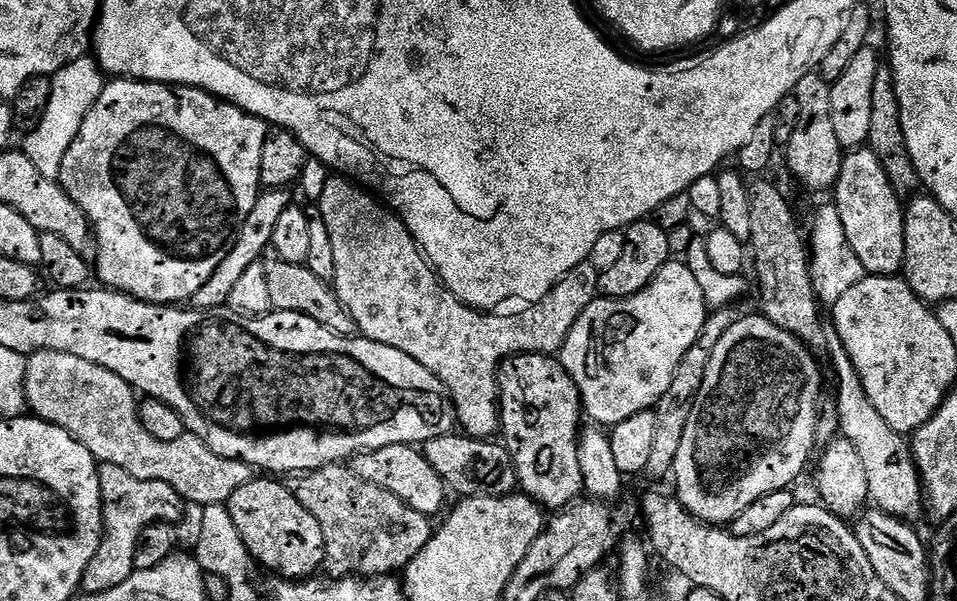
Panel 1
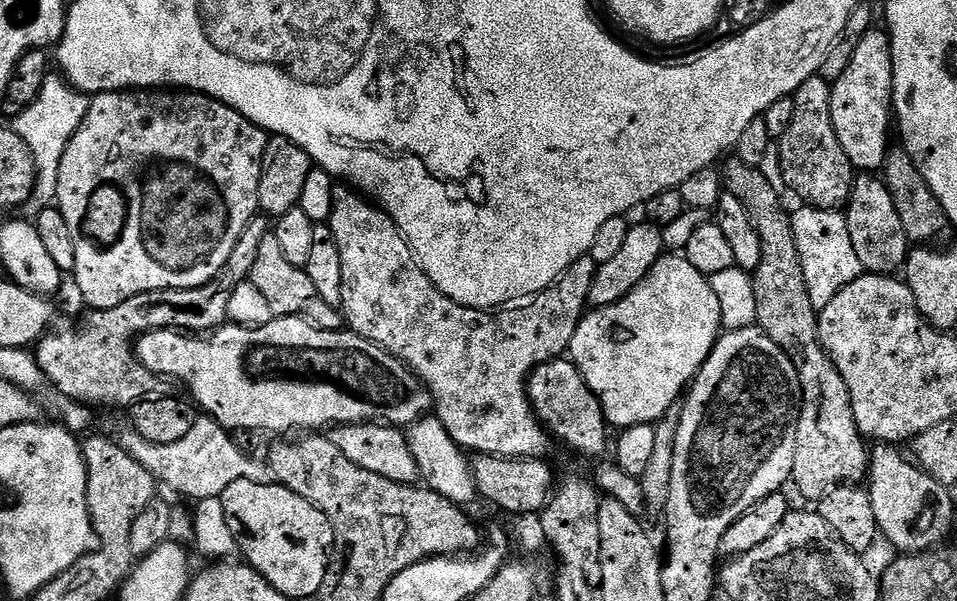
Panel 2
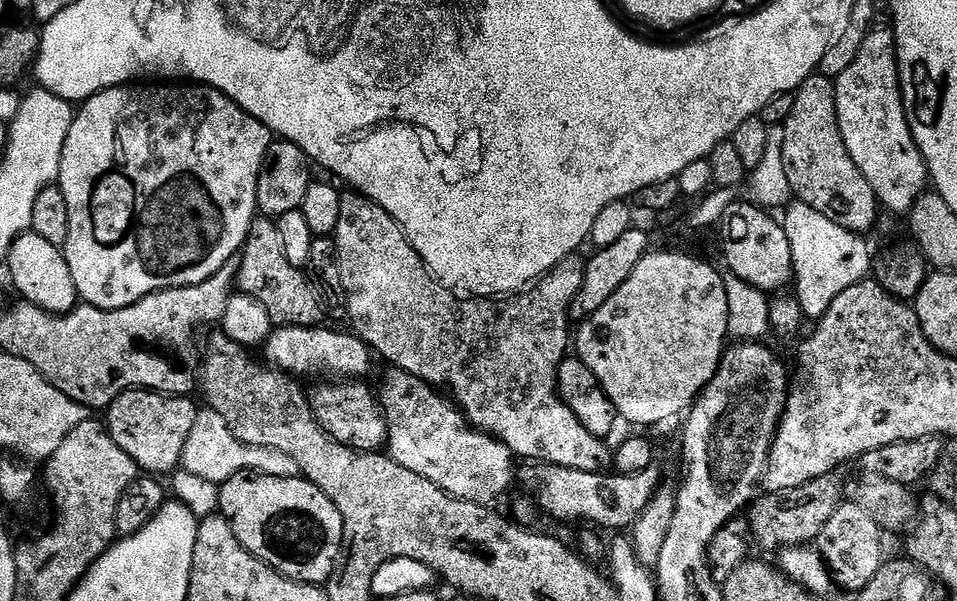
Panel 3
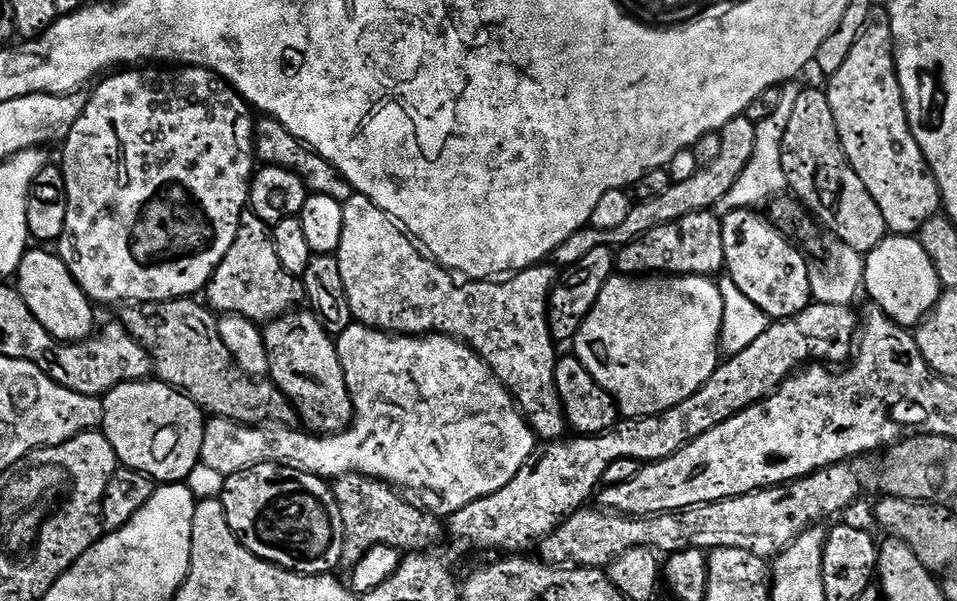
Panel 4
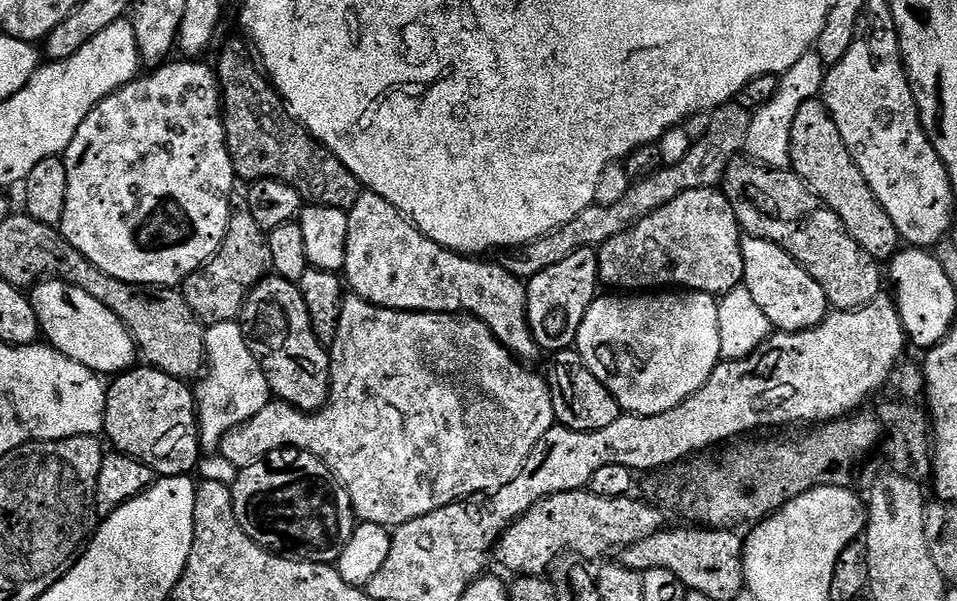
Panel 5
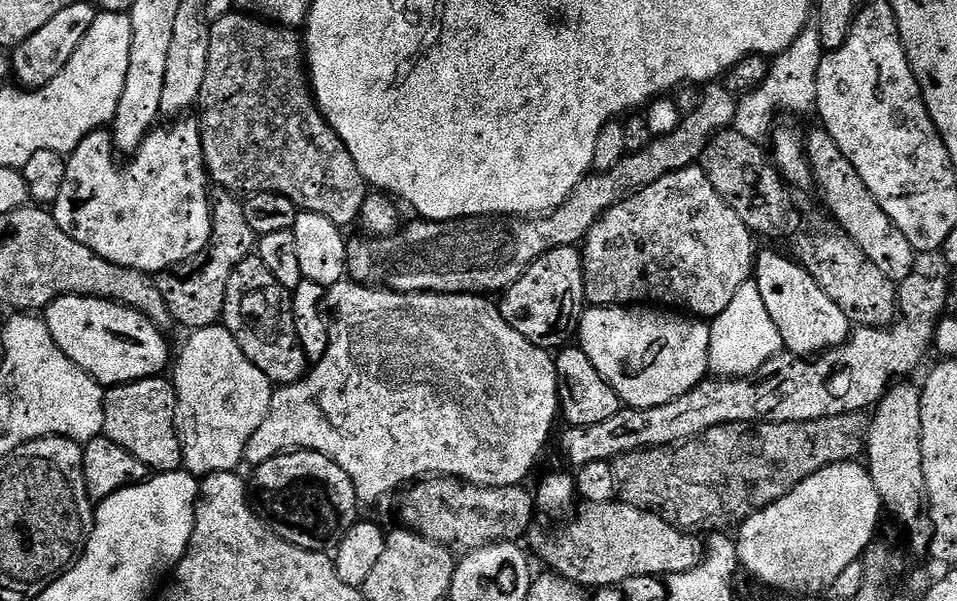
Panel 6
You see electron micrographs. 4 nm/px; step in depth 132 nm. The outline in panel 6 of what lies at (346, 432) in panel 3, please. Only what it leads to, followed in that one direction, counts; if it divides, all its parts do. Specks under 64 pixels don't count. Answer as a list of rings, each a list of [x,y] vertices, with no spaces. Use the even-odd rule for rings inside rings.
[[[258,254],[247,256],[234,274],[230,274],[222,324],[234,334],[238,346],[242,346],[242,354],[246,354],[246,358],[254,362],[273,385],[297,384],[309,371],[298,330],[294,330],[291,291],[270,274],[266,262],[262,262]]]

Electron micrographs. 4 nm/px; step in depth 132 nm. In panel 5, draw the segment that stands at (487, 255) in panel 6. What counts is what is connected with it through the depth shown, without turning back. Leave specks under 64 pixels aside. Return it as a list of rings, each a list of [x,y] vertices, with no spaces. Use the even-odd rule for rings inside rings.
[[[740,103],[723,104],[721,108],[715,109],[711,113],[712,121],[708,124],[708,129],[704,132],[704,137],[697,139],[693,143],[690,154],[682,158],[682,162],[670,164],[659,168],[654,174],[629,183],[626,194],[622,200],[614,206],[605,208],[593,206],[582,210],[566,226],[556,228],[548,235],[531,240],[523,245],[515,253],[512,261],[507,261],[506,267],[522,281],[529,281],[534,274],[542,274],[546,266],[554,266],[554,262],[562,262],[562,258],[570,258],[574,250],[579,248],[599,249],[614,234],[622,234],[631,224],[637,224],[644,216],[649,216],[654,210],[666,206],[666,202],[673,200],[678,194],[686,190],[698,190],[699,188],[714,188],[723,181],[726,170],[746,149],[746,138],[750,134],[750,122],[752,112],[744,108]]]

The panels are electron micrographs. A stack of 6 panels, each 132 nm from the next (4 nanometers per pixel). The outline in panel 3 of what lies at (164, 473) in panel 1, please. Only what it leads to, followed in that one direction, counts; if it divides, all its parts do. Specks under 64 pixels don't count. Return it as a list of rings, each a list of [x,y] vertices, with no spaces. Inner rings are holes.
[[[200,410],[196,413],[194,430],[190,430],[190,438],[186,438],[182,468],[185,473],[195,476],[197,481],[219,486],[240,472],[275,476],[278,472],[276,460],[278,461],[277,453],[270,449],[255,448],[234,438],[217,412]]]

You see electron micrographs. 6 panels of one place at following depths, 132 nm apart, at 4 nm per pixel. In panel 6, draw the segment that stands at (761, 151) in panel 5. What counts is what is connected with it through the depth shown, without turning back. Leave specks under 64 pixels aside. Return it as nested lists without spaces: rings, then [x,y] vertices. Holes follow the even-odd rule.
[[[810,22],[804,27],[802,34],[798,34],[794,43],[769,63],[768,73],[760,86],[739,97],[734,125],[736,132],[751,140],[764,142],[771,137],[779,112],[811,113],[816,107],[818,66],[822,66],[824,53],[822,38],[818,38],[818,26],[815,22]]]

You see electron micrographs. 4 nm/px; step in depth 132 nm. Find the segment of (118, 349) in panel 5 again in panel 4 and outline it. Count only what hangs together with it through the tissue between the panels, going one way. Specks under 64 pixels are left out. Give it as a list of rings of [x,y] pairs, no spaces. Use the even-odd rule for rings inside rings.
[[[55,251],[25,252],[14,277],[14,287],[20,293],[22,302],[30,306],[30,314],[34,314],[38,322],[42,322],[42,326],[55,340],[75,342],[89,339],[93,335],[97,327],[96,316],[92,313],[93,301],[78,286]]]

